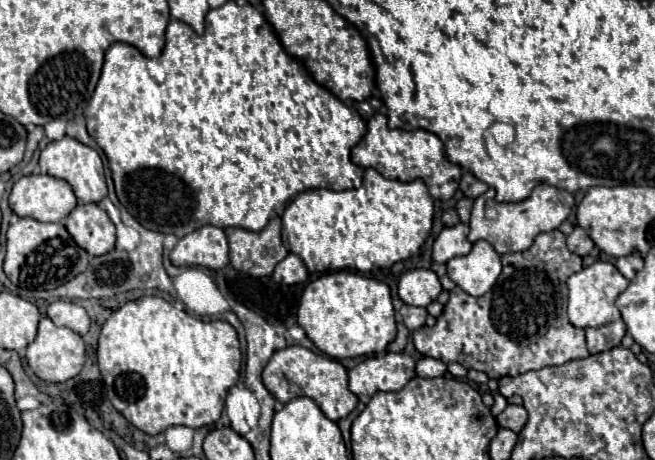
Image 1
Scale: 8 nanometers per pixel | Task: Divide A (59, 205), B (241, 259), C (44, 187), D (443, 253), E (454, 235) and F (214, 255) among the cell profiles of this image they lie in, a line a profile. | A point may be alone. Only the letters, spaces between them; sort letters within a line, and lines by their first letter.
A C
B
D E
F

